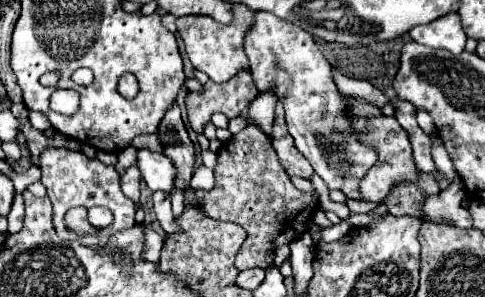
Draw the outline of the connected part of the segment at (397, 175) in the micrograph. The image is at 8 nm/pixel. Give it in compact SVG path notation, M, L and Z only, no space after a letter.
M345 96L347 98L347 116L353 124L353 130L357 132L357 138L361 144L373 148L377 152L377 162L375 166L369 168L369 172L365 172L365 176L361 178L359 182L359 192L361 192L361 198L365 202L381 202L387 194L389 194L389 188L391 184L397 184L397 182L403 182L403 180L415 180L417 178L417 166L413 162L413 156L411 156L411 144L409 144L409 136L407 132L399 126L399 122L391 116L385 116L381 112L381 108L373 106L371 102L359 98L359 96Z

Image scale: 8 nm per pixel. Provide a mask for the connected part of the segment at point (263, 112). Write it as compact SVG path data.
M273 88L259 92L251 102L247 110L247 120L251 120L265 136L271 138L273 122L275 122L275 104L277 104L277 94Z

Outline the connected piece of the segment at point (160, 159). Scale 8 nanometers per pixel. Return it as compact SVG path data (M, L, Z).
M141 148L137 150L137 162L139 172L143 176L143 180L147 182L147 186L155 192L155 190L173 190L173 176L175 176L175 168L173 164L167 160L167 156Z

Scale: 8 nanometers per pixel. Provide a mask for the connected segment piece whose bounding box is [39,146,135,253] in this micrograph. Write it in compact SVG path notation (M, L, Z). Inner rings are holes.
M47 146L41 156L39 156L39 164L41 164L41 182L47 188L47 196L53 202L53 226L57 230L57 236L61 240L71 240L71 242L79 242L83 246L89 246L98 253L102 253L105 249L109 238L113 236L113 232L119 230L127 230L131 226L135 226L135 206L133 200L129 200L121 188L119 188L119 174L113 166L103 164L99 158L89 158L83 152L65 152L59 148L51 148ZM71 206L107 206L113 212L113 224L109 226L109 230L103 230L103 234L99 236L77 236L73 232L65 230L65 222L63 216Z

